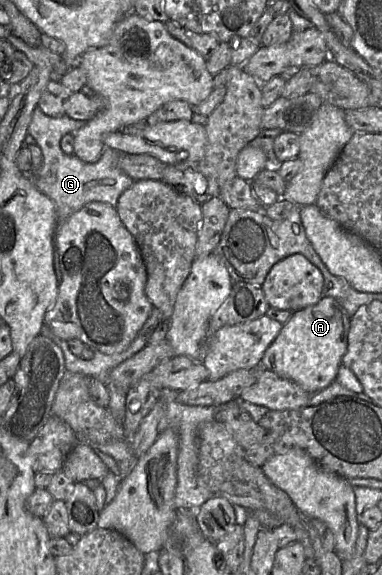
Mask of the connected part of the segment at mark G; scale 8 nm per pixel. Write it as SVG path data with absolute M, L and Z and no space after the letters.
M39 106L32 113L28 133L40 147L43 160L38 170L25 174L40 192L55 203L58 225L89 202L108 203L116 208L120 195L135 181L119 169L117 165L119 152L110 147L104 148L101 158L95 163L83 162L75 155L67 155L62 151L60 146L62 137L68 133L74 134L86 123L67 115L50 117L44 114Z

